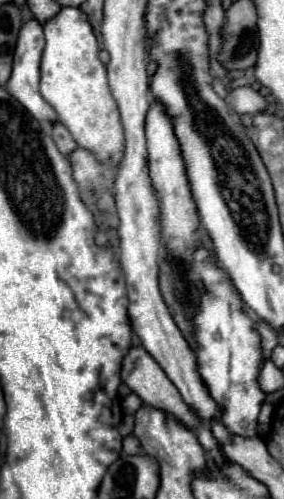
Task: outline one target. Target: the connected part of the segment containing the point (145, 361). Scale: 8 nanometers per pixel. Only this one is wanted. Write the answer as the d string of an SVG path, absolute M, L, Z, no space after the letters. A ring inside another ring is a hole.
M141 345L131 347L125 355L121 379L145 403L175 415L181 423L195 429L193 415L189 415L189 407L185 407L181 395L177 395L177 387L173 387L173 383L161 371L157 361Z

